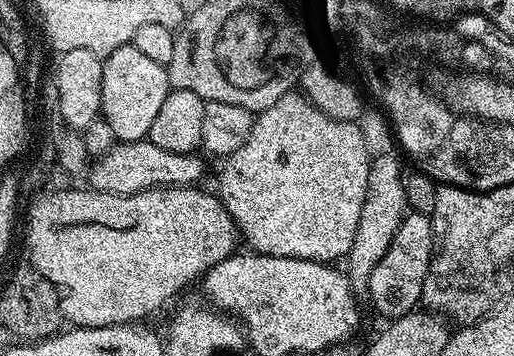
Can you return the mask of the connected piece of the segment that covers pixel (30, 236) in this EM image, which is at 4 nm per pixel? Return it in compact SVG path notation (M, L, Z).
M156 186L151 190L144 190L138 194L102 194L100 190L95 190L92 188L84 188L85 190L53 190L50 189L48 192L50 194L45 194L42 198L37 198L29 206L29 215L25 218L25 246L29 249L29 260L27 260L28 265L33 267L40 273L42 276L46 277L47 280L51 282L53 286L59 291L60 299L60 310L62 319L66 323L72 324L74 327L80 328L82 326L90 326L91 328L99 328L100 326L124 326L126 324L137 324L142 320L145 320L145 317L148 314L153 314L156 312L160 306L165 306L181 289L184 288L188 282L196 283L207 271L209 271L215 264L219 264L219 260L227 260L232 256L233 253L238 249L239 246L239 235L237 233L237 227L233 225L231 216L227 212L225 206L221 203L220 198L217 197L216 193L210 192L209 194L202 188L196 188L194 186Z

